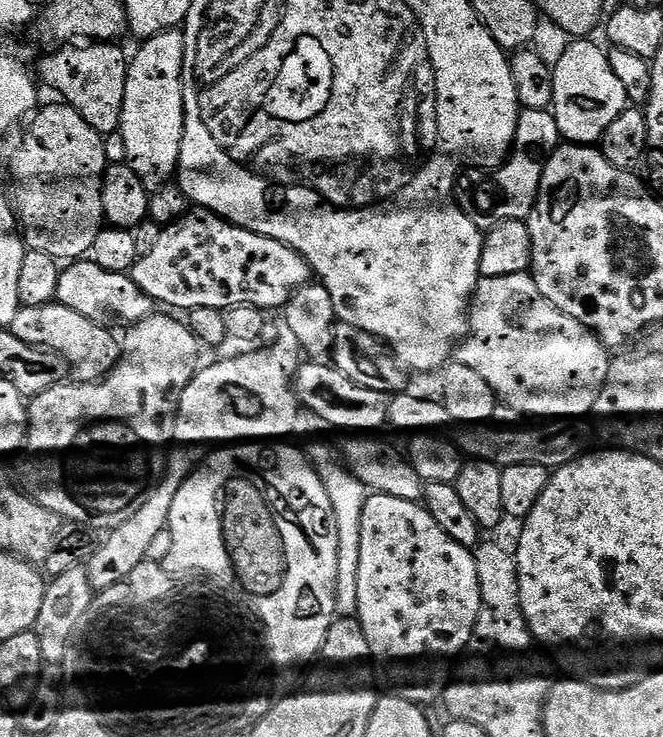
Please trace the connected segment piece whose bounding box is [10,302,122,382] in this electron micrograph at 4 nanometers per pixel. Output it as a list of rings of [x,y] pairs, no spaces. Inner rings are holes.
[[[59,302],[50,304],[25,304],[14,314],[14,322],[10,329],[14,338],[22,338],[22,342],[34,346],[46,346],[66,358],[71,375],[80,382],[95,382],[107,377],[112,367],[120,361],[121,341],[115,336],[111,327],[99,320],[91,320],[78,310],[70,310],[70,306],[62,306]]]

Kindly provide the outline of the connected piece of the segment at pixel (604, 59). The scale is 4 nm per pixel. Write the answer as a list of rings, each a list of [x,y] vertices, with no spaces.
[[[576,38],[571,43],[572,45],[557,60],[554,60],[552,70],[554,74],[554,102],[551,111],[558,122],[560,135],[567,143],[592,146],[603,141],[610,122],[614,122],[614,118],[618,118],[629,108],[630,101],[626,94],[626,86],[622,86],[622,82],[618,82],[618,74],[614,74],[608,61],[608,52],[605,49],[600,49],[592,41],[592,38]]]

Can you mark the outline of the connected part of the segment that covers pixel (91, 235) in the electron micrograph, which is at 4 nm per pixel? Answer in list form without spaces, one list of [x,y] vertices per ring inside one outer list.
[[[66,102],[59,103],[48,104],[45,108],[43,105],[31,117],[32,125],[12,160],[12,176],[16,179],[14,211],[29,249],[42,250],[42,254],[50,254],[57,262],[75,262],[91,253],[100,229],[105,227],[102,186],[104,169],[110,161],[104,153],[105,137],[96,132],[78,110]]]

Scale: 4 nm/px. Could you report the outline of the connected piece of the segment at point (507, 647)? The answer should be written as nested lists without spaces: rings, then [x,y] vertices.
[[[487,542],[477,544],[474,555],[482,594],[480,621],[476,623],[475,639],[489,640],[494,647],[501,648],[504,652],[526,651],[531,644],[534,644],[534,637],[522,614],[515,555],[509,549],[507,552],[500,544],[487,544]]]

